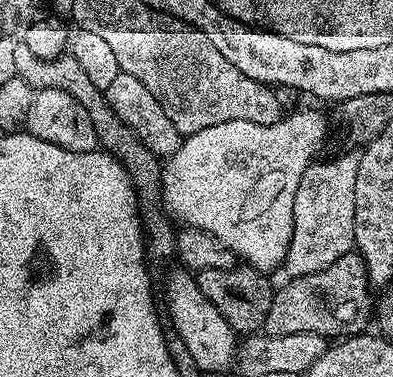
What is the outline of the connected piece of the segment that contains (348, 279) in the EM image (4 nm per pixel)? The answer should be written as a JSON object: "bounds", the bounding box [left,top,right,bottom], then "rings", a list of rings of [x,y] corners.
{"bounds":[264,251,372,339],"rings":[[[356,251],[346,253],[332,267],[324,271],[316,271],[316,275],[291,277],[285,282],[283,289],[279,288],[272,299],[272,307],[268,307],[268,319],[264,326],[265,336],[300,335],[300,331],[316,331],[316,335],[324,335],[327,339],[348,338],[355,336],[367,328],[372,321],[372,286],[366,278],[366,264]]]}

